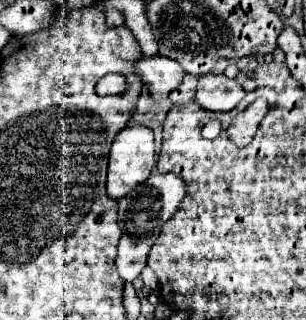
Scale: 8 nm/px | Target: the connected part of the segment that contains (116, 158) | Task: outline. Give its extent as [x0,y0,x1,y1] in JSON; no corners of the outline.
[106,125,154,201]

